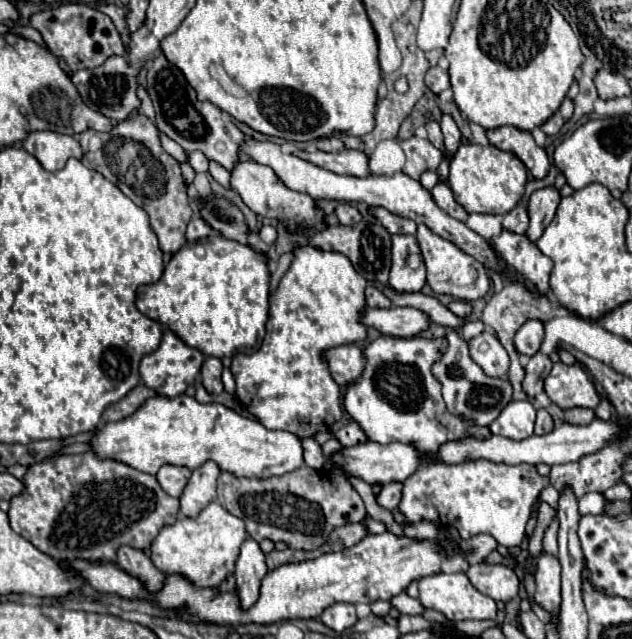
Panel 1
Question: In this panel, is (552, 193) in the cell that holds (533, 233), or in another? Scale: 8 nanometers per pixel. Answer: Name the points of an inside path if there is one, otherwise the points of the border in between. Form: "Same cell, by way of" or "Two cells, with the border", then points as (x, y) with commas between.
Same cell, by way of (534, 228)

